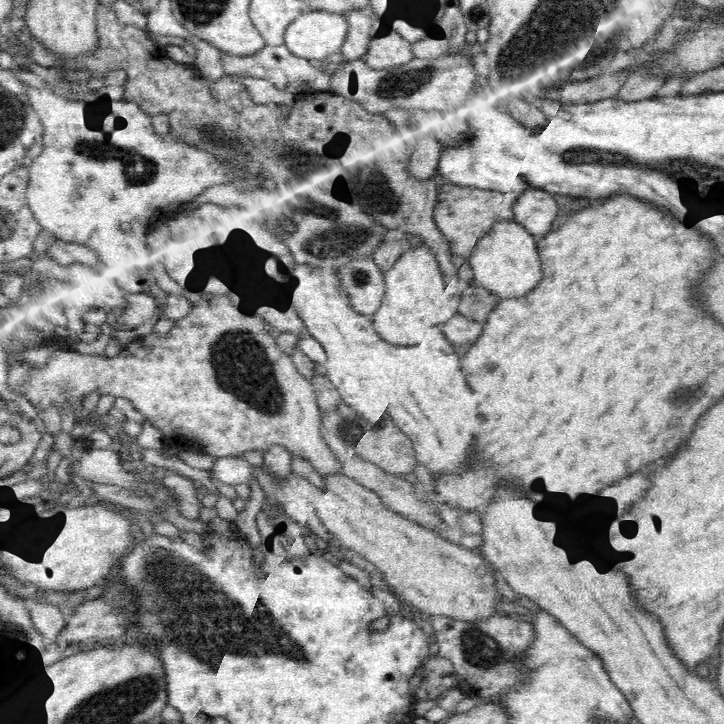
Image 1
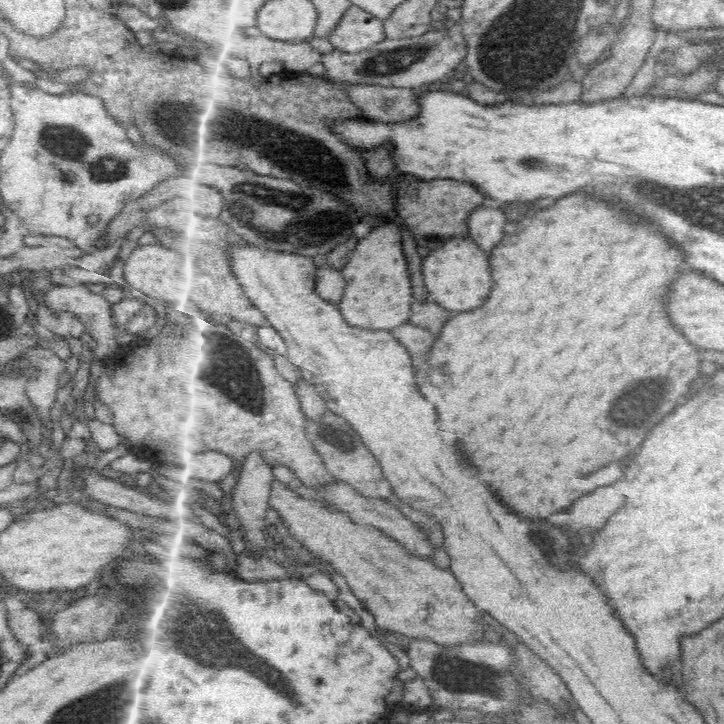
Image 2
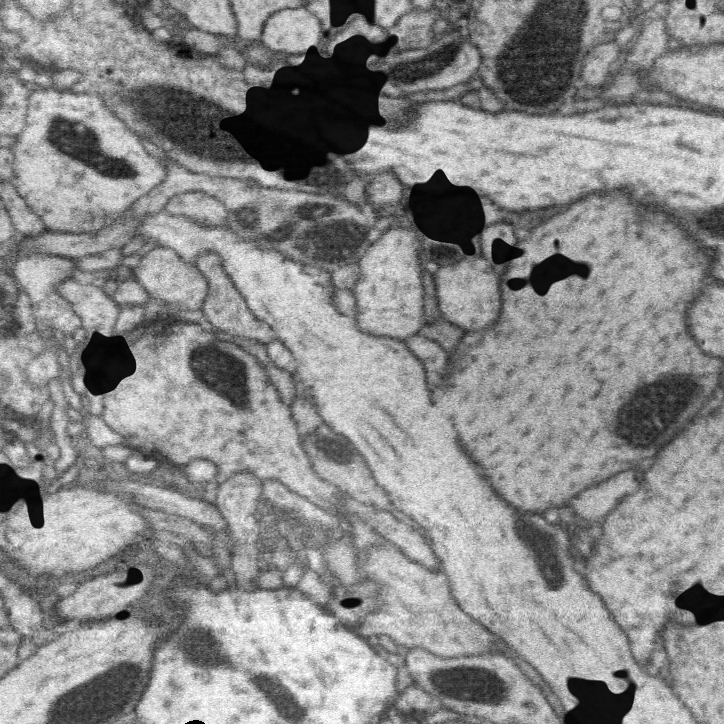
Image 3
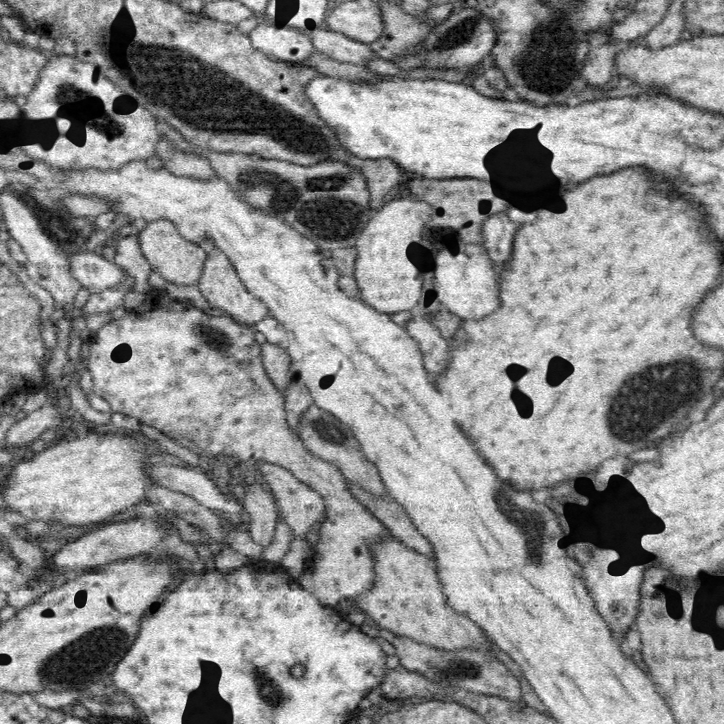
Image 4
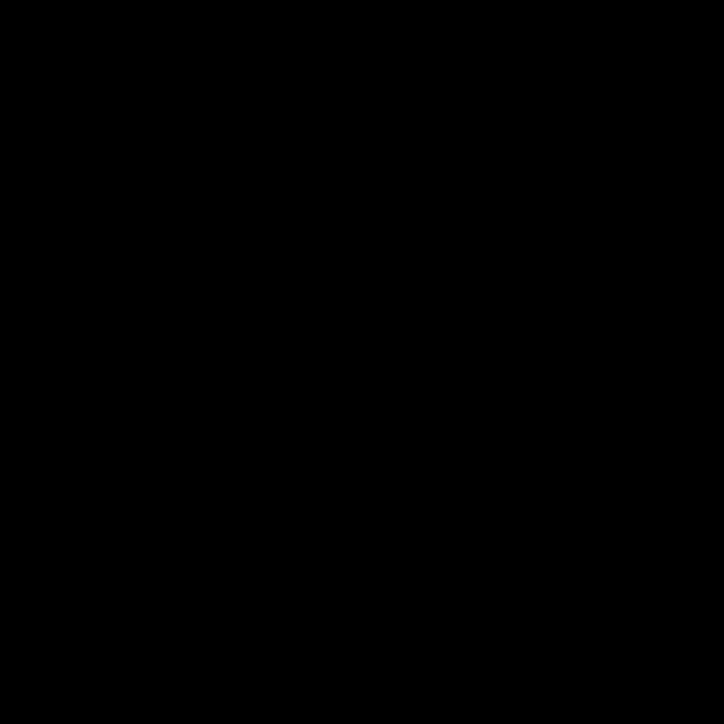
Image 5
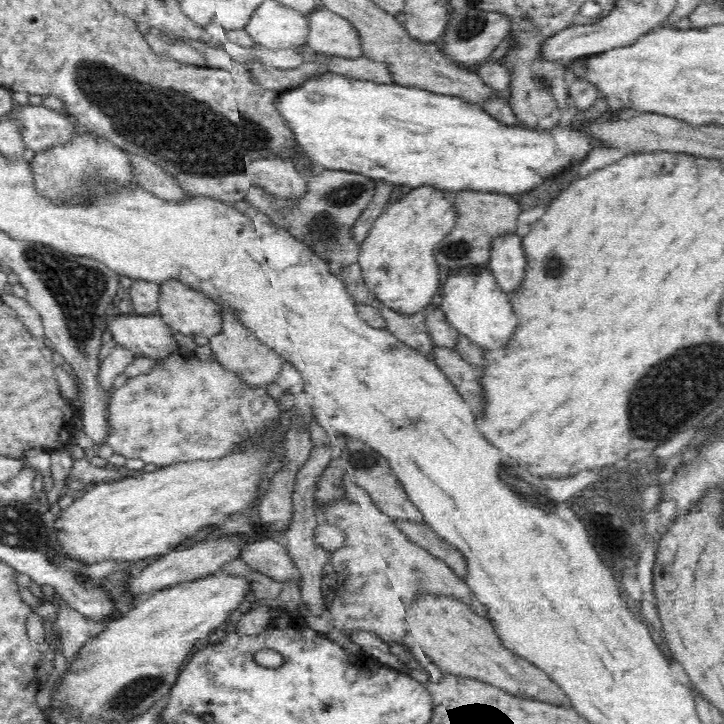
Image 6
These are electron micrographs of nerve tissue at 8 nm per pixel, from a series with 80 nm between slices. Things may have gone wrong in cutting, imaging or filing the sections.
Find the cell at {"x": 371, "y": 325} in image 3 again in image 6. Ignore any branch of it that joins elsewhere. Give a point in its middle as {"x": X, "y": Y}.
{"x": 397, "y": 261}

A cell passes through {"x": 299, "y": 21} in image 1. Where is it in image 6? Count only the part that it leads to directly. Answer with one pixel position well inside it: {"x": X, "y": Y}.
{"x": 274, "y": 25}

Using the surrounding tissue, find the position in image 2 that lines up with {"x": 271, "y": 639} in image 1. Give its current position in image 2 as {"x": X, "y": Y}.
{"x": 235, "y": 653}

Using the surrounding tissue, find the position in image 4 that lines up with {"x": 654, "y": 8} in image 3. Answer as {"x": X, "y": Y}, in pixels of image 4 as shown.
{"x": 664, "y": 0}

